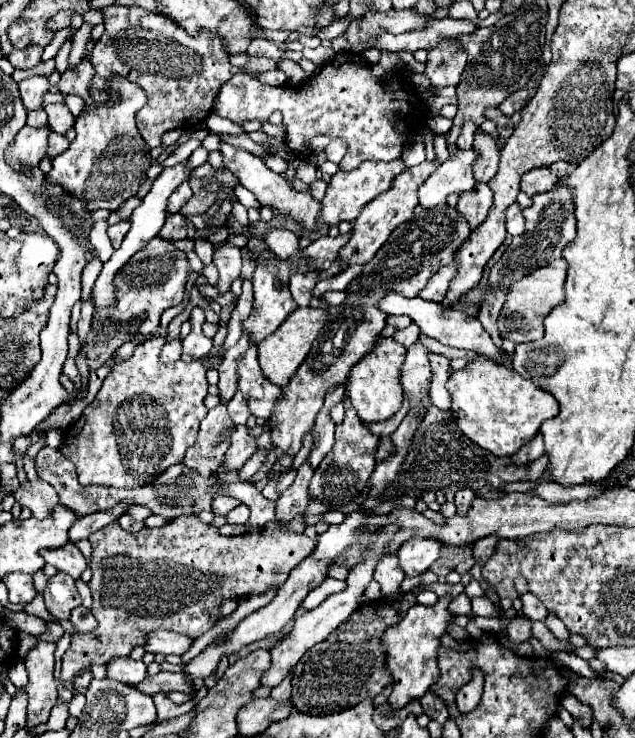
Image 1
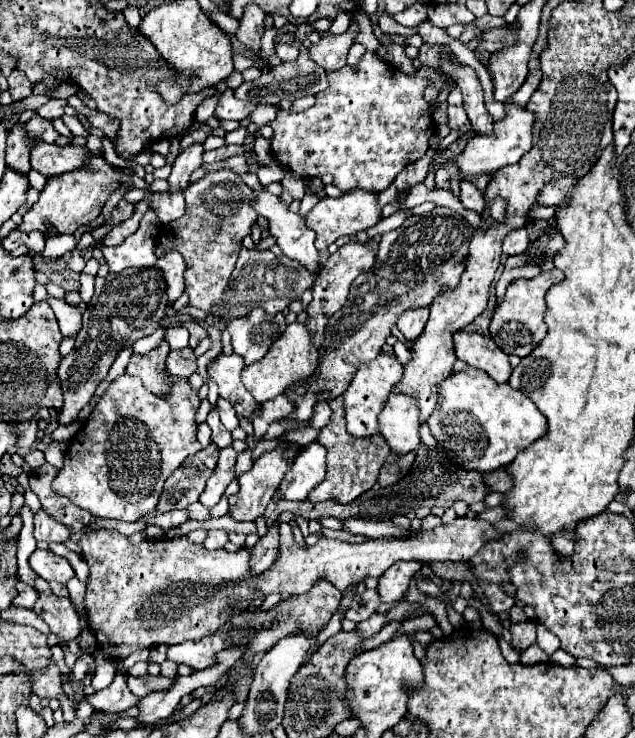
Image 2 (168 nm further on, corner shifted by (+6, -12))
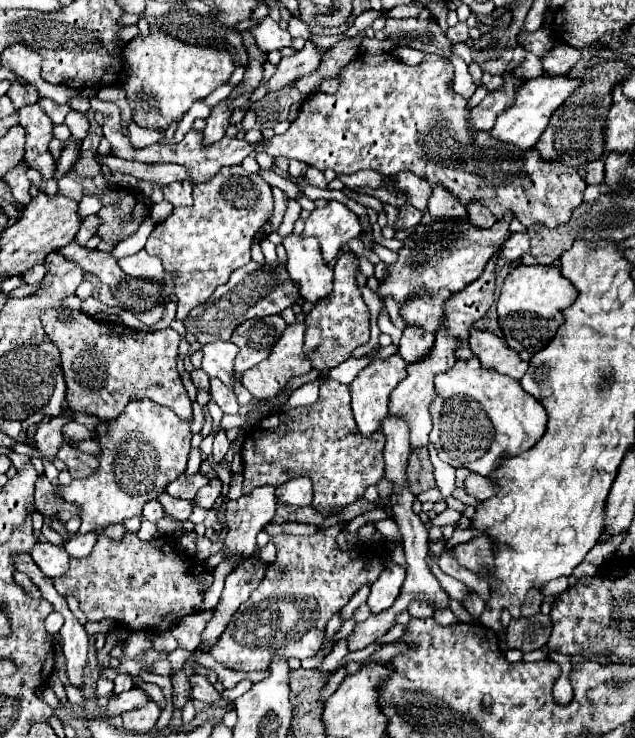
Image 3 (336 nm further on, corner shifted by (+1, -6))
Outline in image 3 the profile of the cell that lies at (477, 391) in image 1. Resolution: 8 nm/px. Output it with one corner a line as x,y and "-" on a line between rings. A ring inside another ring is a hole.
476,356
468,360
456,360
456,364
448,372
436,376
434,388
436,392
430,402
430,412
434,422
434,428
430,432
430,442
436,446
440,460
454,468
468,468
470,472
488,476
492,470
496,470
496,466
502,462
504,456
510,454
518,456
530,450
546,430
548,416
544,406
536,398
526,394
520,382
512,380
510,376
502,376
496,370
484,368

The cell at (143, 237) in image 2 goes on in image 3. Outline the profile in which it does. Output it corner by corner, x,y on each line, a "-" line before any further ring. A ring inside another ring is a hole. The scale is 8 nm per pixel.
140,250
134,256
120,258
118,264
120,264
120,268
128,276
150,280
150,282
158,282
158,286
164,288
164,268
162,268
162,262
156,256
146,254
146,250

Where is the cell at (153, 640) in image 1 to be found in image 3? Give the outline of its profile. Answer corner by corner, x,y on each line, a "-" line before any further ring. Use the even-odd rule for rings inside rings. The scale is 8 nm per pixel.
320,532
312,536
278,534
272,540
276,546
276,560
268,564
260,586
238,608
222,638
210,648
210,654
230,670
266,670
272,656
298,660
316,656
322,646
326,622
340,612
364,584
377,580
390,562
406,566
402,542
398,538
382,538
378,548
363,549
363,552
391,552
383,564
338,548
336,538
328,538

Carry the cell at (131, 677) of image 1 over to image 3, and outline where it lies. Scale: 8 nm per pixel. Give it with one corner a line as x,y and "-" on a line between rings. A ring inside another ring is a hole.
192,676
192,698
200,700
204,704
216,704
220,708
226,708
230,704
230,700
222,698
220,692
208,682
206,676

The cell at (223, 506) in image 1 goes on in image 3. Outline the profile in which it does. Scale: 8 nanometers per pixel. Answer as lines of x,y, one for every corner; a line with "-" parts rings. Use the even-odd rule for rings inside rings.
162,490
162,494
158,494
156,500
162,504
164,514
170,516
170,518
174,518
174,520
184,522
184,520
192,514
192,502
188,502
188,500
178,500
178,498
170,498
170,496
166,494
166,490

